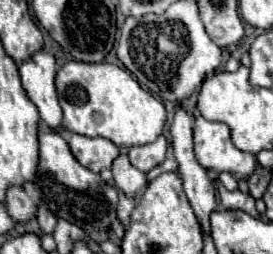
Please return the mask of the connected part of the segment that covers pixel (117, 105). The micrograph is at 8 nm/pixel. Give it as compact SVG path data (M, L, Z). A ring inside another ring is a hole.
M68 61L56 73L56 89L64 111L64 127L84 137L106 137L116 147L136 147L156 141L164 131L166 109L152 93L144 91L130 71L110 63Z

